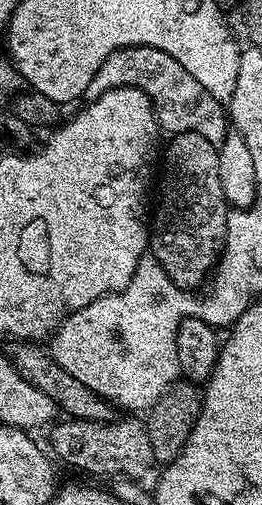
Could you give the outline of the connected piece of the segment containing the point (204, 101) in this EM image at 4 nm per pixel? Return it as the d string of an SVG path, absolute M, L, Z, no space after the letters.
M117 48L105 59L103 66L95 70L91 84L85 90L84 99L97 100L104 92L110 92L116 88L138 88L140 92L147 94L147 98L153 103L153 115L157 117L158 125L164 131L166 128L169 134L194 132L203 134L203 138L207 138L207 142L212 144L220 146L223 143L227 131L226 109L216 96L209 94L191 74L187 74L187 70L183 70L183 66L179 66L179 62L171 58L171 54L165 54L158 48Z

